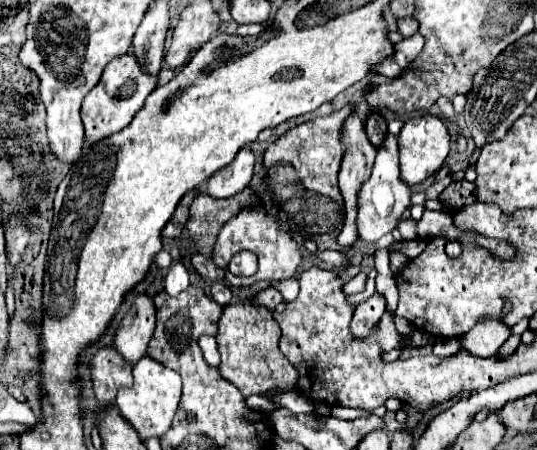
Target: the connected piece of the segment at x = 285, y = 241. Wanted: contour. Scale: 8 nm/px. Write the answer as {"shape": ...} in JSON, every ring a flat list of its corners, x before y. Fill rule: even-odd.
{"shape":[[250,207,242,209,242,213,232,217,220,229,220,235,218,235,214,249,212,249,212,261,220,269,226,271,224,281,234,287,248,287,248,285,262,281,262,279,290,279,296,275,296,269,300,267,302,259,304,259,304,255,300,251,300,245,292,239,292,231,284,229,276,215,260,213,260,209,250,209],[244,249,256,253,256,257,258,257,258,271,254,277,234,277,228,271,228,263,230,263,232,255,236,255,238,251,244,251]]}

